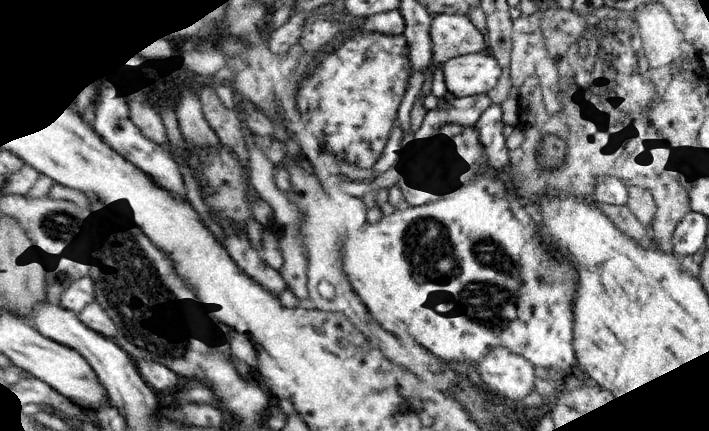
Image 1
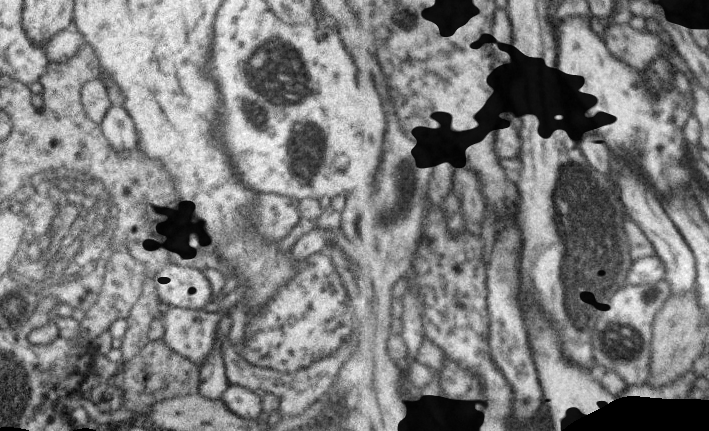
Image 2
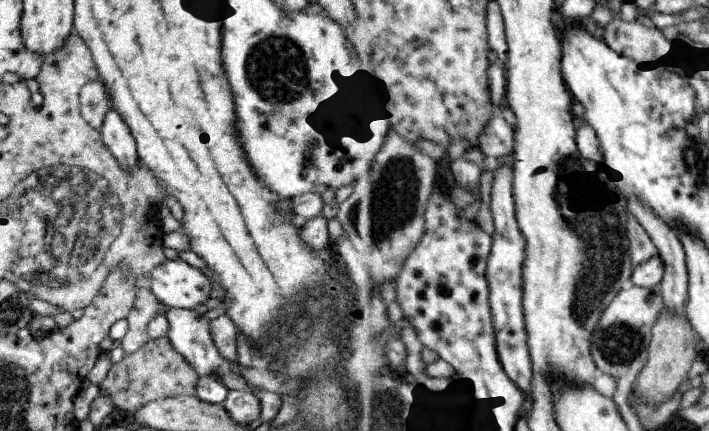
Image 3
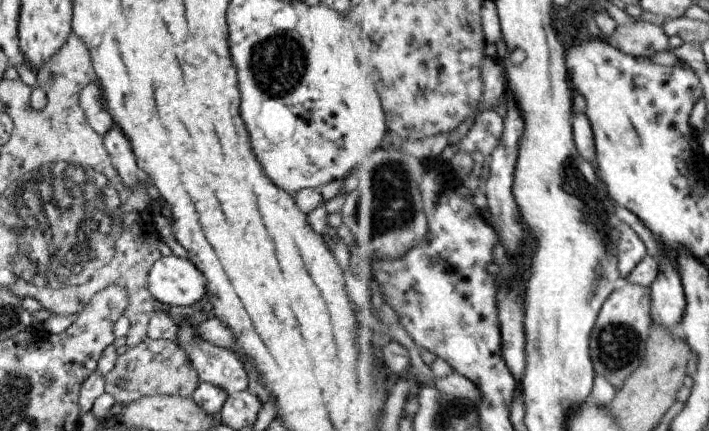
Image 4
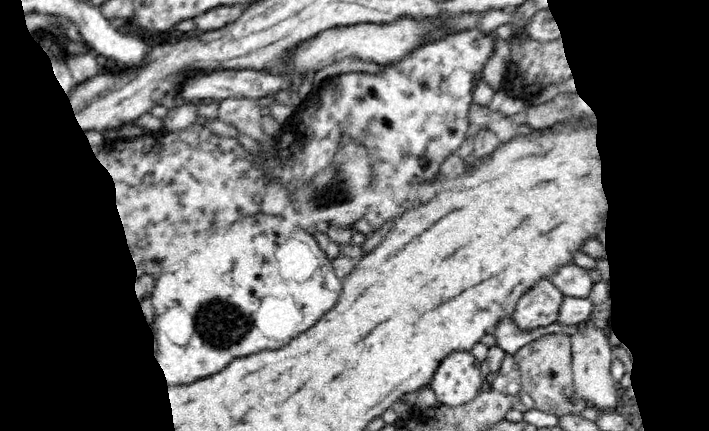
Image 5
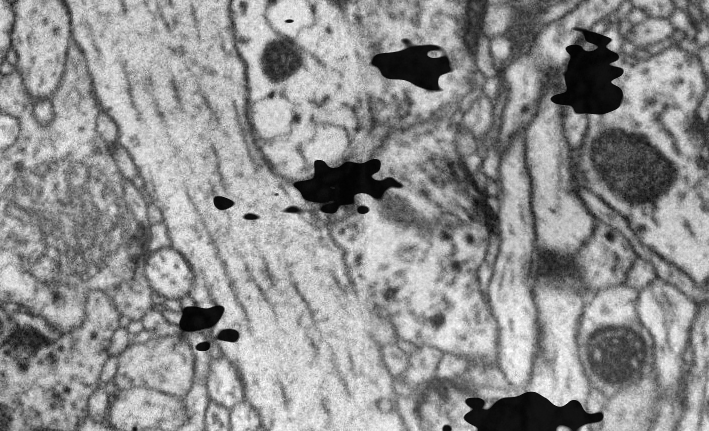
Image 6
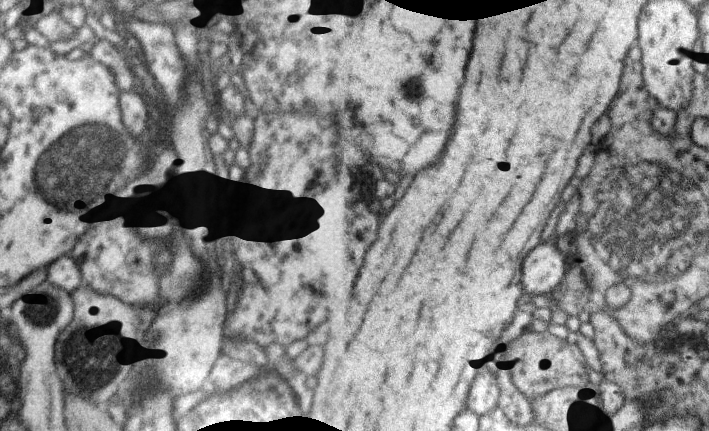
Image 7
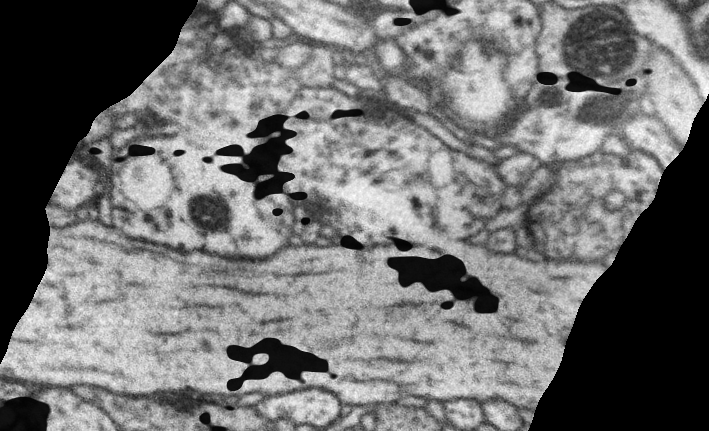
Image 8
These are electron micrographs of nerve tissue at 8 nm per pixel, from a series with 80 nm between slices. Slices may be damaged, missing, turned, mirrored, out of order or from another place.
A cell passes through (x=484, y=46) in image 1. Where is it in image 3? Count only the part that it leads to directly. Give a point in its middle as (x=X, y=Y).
(x=188, y=333)

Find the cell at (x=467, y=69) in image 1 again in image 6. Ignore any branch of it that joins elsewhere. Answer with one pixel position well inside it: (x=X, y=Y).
(x=169, y=276)

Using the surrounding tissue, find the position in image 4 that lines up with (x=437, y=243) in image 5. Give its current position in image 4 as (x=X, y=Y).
(x=309, y=290)

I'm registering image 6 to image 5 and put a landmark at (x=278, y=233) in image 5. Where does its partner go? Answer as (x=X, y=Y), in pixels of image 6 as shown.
(x=355, y=137)

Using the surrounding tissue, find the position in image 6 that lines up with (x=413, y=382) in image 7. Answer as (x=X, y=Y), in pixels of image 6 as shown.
(x=295, y=382)

